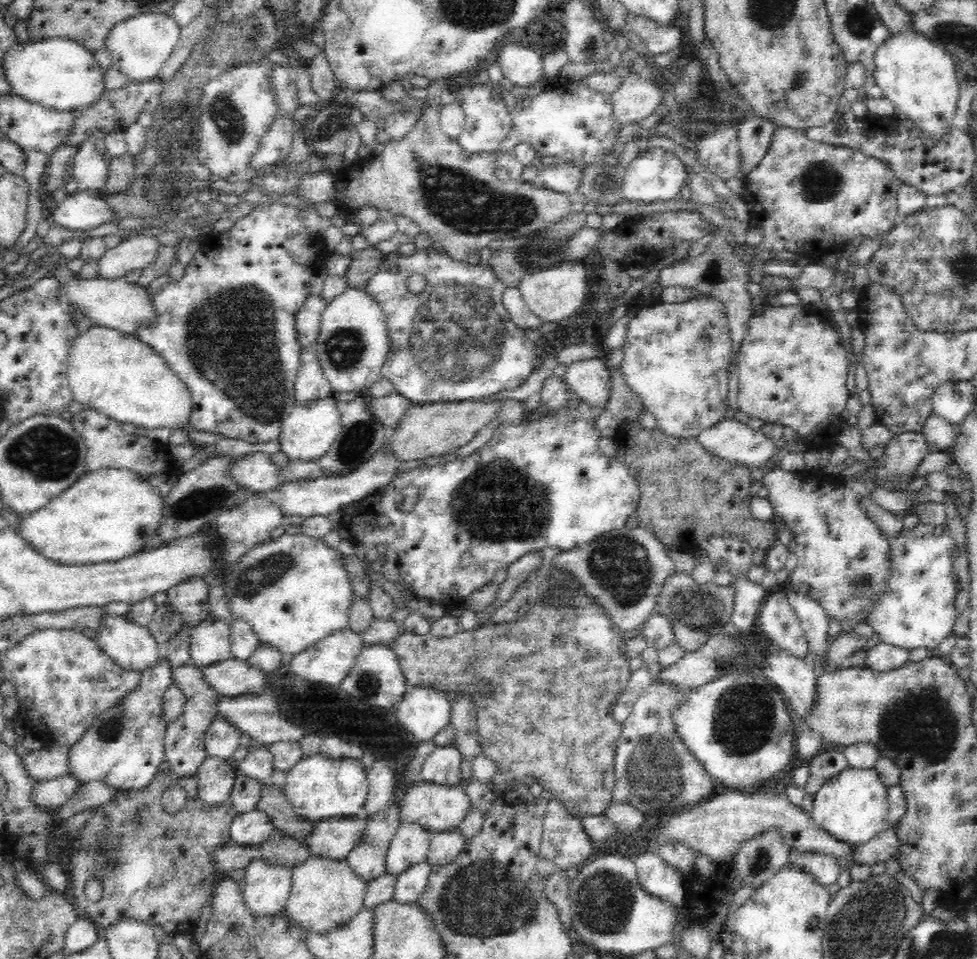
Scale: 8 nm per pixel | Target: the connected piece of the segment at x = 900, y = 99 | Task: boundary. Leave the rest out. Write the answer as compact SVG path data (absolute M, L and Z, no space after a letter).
M888 30L886 38L878 44L872 56L872 63L870 79L878 85L883 97L888 98L898 109L902 109L917 125L932 136L938 134L935 138L942 137L945 132L954 128L950 118L957 100L958 83L954 64L940 44L918 30Z

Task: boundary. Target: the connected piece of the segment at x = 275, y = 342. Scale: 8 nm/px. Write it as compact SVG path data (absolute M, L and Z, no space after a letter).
M259 188L260 194L266 196L266 200L258 200L252 206L252 210L240 218L233 220L233 223L228 226L228 229L216 230L208 232L203 237L199 248L194 254L194 257L184 266L184 274L180 278L170 278L166 284L162 284L156 290L150 289L148 286L142 287L146 301L150 305L150 314L142 320L138 320L134 324L132 330L120 330L122 335L132 335L136 341L152 348L156 355L168 365L168 368L174 372L185 385L188 387L191 397L191 414L187 421L190 429L196 431L204 431L222 435L222 437L243 439L244 441L262 441L266 442L277 438L281 430L281 423L284 418L295 408L294 401L294 376L296 376L296 368L303 352L298 350L296 343L295 332L295 314L299 311L300 306L309 295L309 283L312 280L312 275L322 270L323 260L330 253L326 246L326 241L322 233L314 232L308 222L306 222L306 212L304 205L292 204L290 200L282 201L282 196L278 192L269 192L268 188Z

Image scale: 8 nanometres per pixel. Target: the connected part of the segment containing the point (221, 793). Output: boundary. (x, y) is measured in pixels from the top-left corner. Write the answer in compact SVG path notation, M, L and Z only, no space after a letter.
M206 757L198 764L193 774L196 777L198 798L210 803L226 801L232 779L236 775L226 761L218 757Z

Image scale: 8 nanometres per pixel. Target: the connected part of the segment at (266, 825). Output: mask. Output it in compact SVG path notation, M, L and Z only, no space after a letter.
M254 809L237 813L228 824L227 836L238 844L255 846L262 838L268 838L274 828L265 812Z

